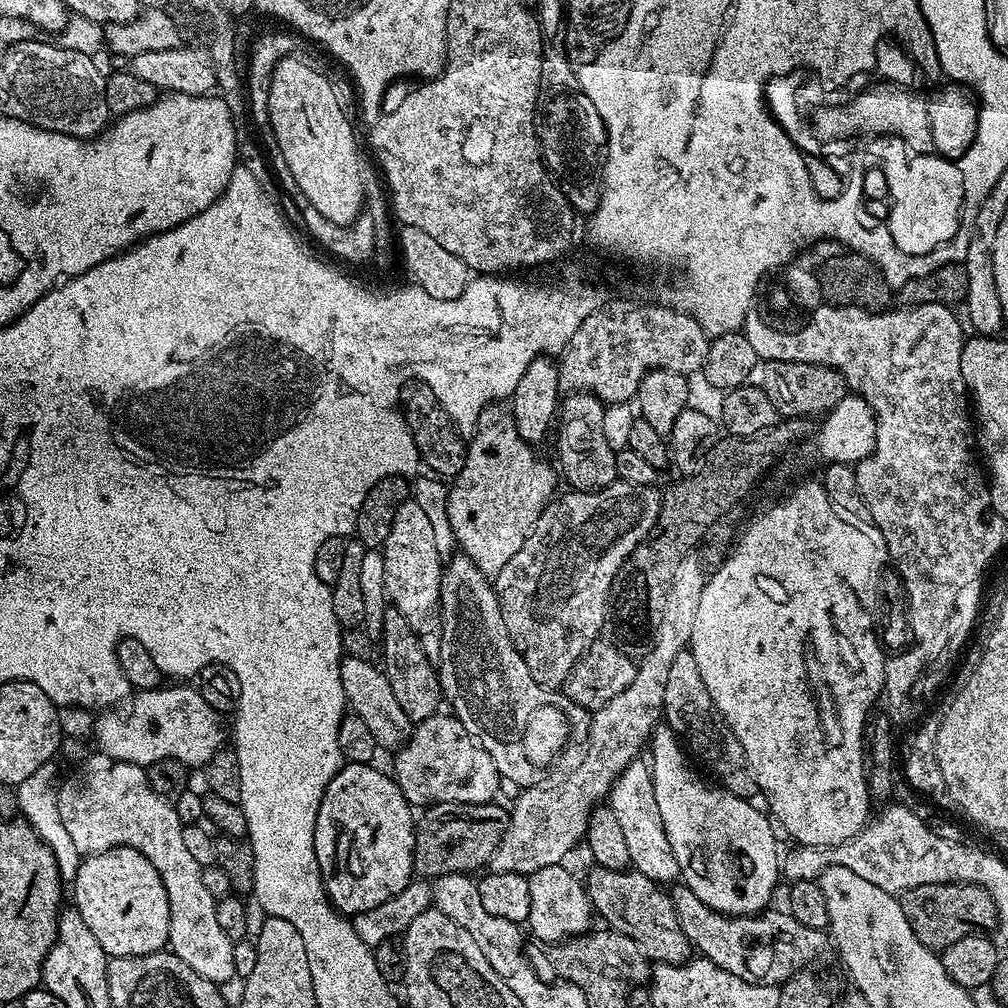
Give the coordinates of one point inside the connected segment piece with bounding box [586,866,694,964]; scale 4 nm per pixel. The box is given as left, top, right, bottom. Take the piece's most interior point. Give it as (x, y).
(630, 903)

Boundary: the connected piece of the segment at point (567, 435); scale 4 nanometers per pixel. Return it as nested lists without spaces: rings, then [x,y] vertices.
[[[568,392],[567,395],[563,397],[562,407],[558,412],[558,432],[560,428],[560,438],[556,442],[557,448],[560,450],[560,468],[559,471],[562,473],[564,471],[564,476],[568,479],[567,487],[569,489],[578,491],[578,492],[597,492],[603,488],[608,488],[610,485],[616,483],[618,477],[616,474],[616,453],[614,450],[610,450],[610,445],[606,442],[606,434],[602,434],[602,418],[604,417],[605,405],[601,401],[597,400],[591,392]]]

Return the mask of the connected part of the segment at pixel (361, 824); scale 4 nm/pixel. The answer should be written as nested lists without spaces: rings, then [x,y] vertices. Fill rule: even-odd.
[[[345,763],[340,771],[334,774],[334,778],[326,786],[326,794],[322,794],[322,806],[318,806],[318,818],[314,826],[314,854],[318,858],[320,874],[324,879],[324,888],[328,892],[329,900],[336,907],[337,912],[348,918],[357,916],[358,913],[365,912],[366,910],[374,910],[374,906],[382,906],[382,902],[386,902],[390,898],[394,898],[394,894],[406,890],[406,886],[413,883],[414,880],[412,855],[414,854],[414,846],[416,845],[417,826],[414,816],[412,820],[414,808],[413,805],[408,803],[403,790],[396,785],[395,779],[387,771],[384,772],[379,772],[376,766],[372,764]]]

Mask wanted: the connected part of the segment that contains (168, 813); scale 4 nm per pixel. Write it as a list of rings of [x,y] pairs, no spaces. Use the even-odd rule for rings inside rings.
[[[103,754],[88,756],[68,776],[64,785],[59,785],[56,793],[58,813],[62,823],[66,826],[66,833],[70,836],[75,849],[81,857],[92,856],[96,852],[105,852],[110,848],[126,847],[141,852],[158,870],[162,878],[162,886],[166,886],[166,894],[170,902],[170,934],[168,944],[171,951],[176,953],[190,970],[194,970],[211,984],[224,986],[228,979],[236,976],[234,970],[233,940],[228,937],[226,930],[218,926],[216,913],[217,897],[206,890],[202,882],[202,866],[194,862],[194,857],[186,850],[182,843],[182,830],[173,801],[167,796],[160,796],[150,786],[148,773],[141,765],[131,764],[122,760],[115,760]]]

